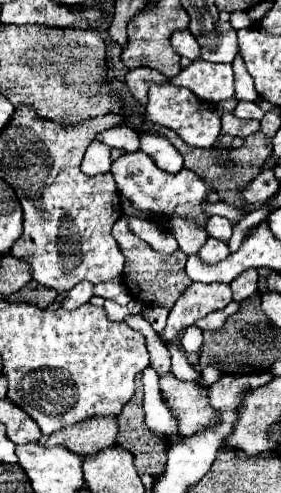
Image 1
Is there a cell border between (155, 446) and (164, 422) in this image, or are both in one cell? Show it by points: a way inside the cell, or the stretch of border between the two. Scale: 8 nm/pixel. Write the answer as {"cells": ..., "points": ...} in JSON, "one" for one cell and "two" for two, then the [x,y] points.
{"cells":"two","points":[[142,373],[142,381],[145,393],[145,397],[143,399],[145,427],[149,429],[151,433],[154,433],[154,436],[163,436],[167,438]]}

